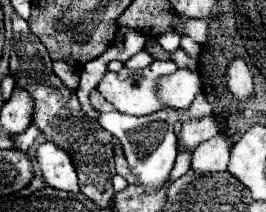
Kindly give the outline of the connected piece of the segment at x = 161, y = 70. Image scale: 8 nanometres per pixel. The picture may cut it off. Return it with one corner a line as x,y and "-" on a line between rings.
155,60
151,66
143,70
129,70
123,66
119,72
105,72
101,82
97,84
97,90
107,102
111,102
123,114
151,114
165,108
165,104
157,98
157,92
155,92
157,78
167,76
175,70
177,70
177,64
173,64
171,60

